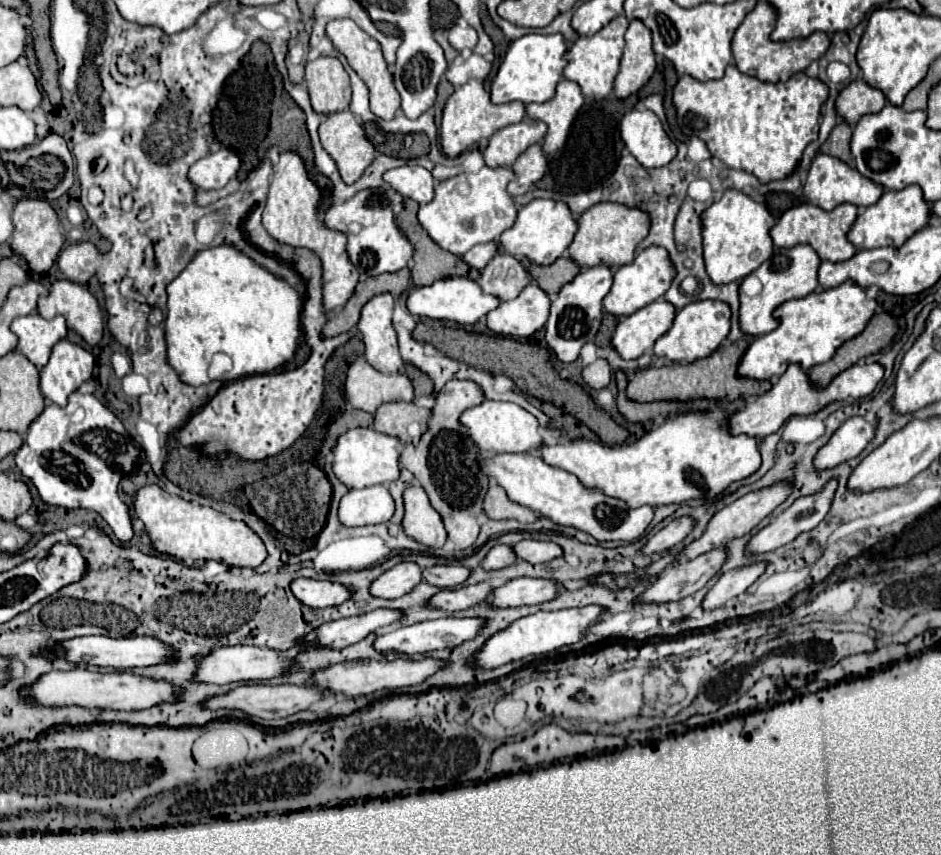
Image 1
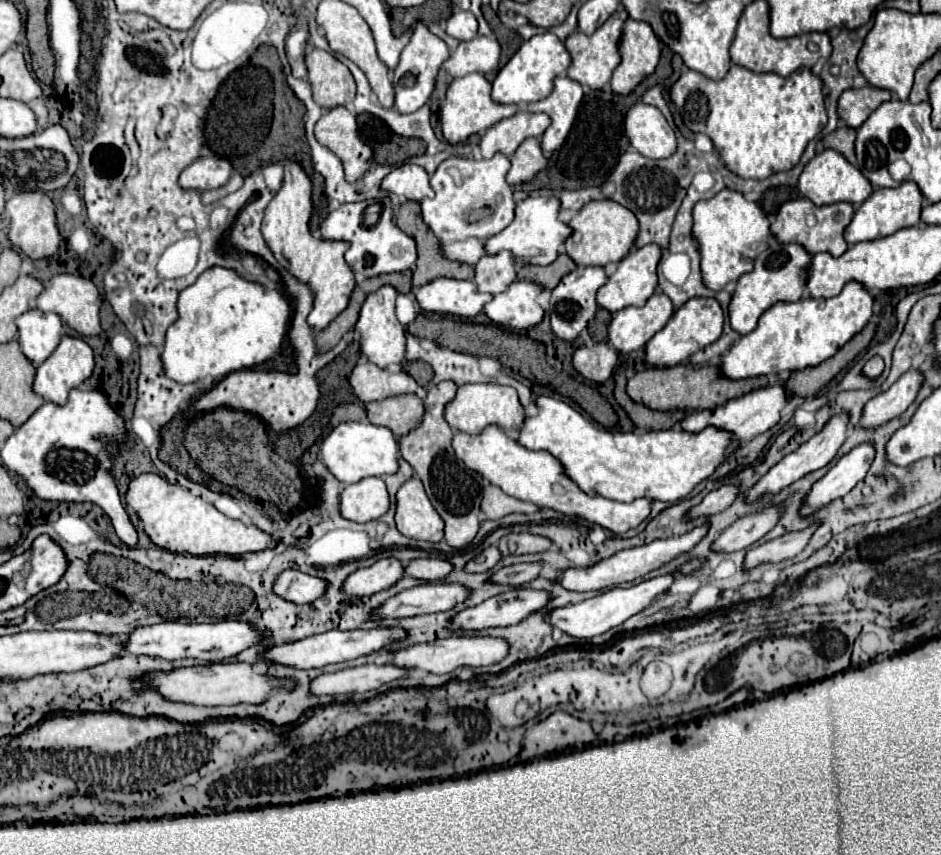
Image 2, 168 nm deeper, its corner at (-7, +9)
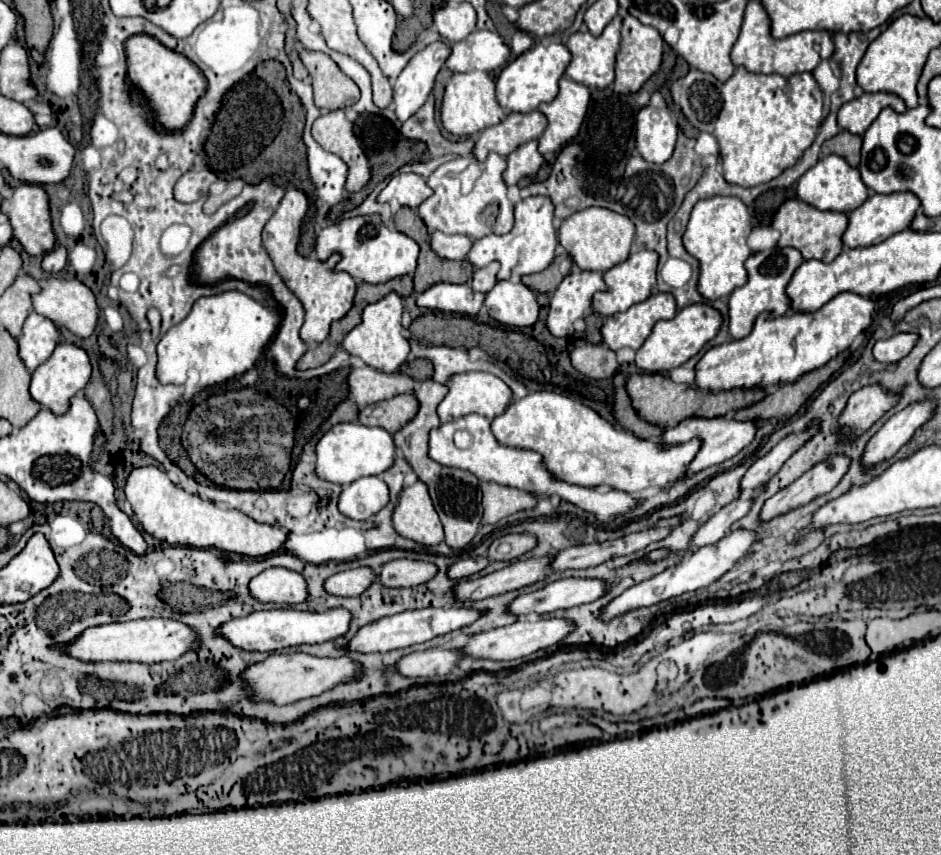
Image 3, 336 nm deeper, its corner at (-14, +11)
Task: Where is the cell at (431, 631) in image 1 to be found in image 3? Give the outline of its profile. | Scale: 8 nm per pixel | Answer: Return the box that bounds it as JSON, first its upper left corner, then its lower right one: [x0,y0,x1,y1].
[510,578,610,616]

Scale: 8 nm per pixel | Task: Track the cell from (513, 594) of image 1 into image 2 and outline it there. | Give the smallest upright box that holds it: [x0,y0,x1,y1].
[555,524,707,592]

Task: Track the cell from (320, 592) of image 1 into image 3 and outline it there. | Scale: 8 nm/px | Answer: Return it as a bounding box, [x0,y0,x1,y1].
[248,568,306,604]

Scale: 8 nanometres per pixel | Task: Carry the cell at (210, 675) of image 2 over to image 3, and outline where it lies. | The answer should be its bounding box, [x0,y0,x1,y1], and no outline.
[242,652,362,704]

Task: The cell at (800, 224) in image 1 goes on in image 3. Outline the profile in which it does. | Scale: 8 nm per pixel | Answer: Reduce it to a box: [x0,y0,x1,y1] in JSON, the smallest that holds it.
[772,200,848,262]

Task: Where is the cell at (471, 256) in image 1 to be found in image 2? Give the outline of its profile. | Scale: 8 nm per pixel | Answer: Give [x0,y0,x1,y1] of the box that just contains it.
[441,238,485,266]

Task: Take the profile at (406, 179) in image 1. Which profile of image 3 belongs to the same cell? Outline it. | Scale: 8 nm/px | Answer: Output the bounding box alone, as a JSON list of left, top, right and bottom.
[376,174,432,208]

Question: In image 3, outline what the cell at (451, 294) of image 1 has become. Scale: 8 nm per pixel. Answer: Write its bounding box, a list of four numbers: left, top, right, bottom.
[416,284,484,316]

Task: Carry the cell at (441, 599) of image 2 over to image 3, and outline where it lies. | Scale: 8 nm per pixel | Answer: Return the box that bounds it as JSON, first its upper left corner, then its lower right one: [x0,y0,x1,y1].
[456,554,554,600]

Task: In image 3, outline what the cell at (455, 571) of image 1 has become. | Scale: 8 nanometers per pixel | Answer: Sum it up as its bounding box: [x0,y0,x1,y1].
[378,558,438,588]

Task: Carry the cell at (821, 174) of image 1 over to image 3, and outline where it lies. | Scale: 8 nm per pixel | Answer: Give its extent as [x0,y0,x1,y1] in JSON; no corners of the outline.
[796,154,868,214]

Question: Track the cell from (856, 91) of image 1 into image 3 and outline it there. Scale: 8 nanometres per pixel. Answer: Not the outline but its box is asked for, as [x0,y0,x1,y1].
[838,92,906,136]

